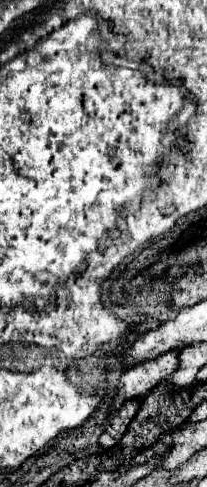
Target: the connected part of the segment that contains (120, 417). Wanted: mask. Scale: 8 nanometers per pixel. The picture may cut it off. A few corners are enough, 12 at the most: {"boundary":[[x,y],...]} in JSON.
{"boundary":[[139,399],[127,401],[99,437],[101,449],[123,437],[139,409]]}

